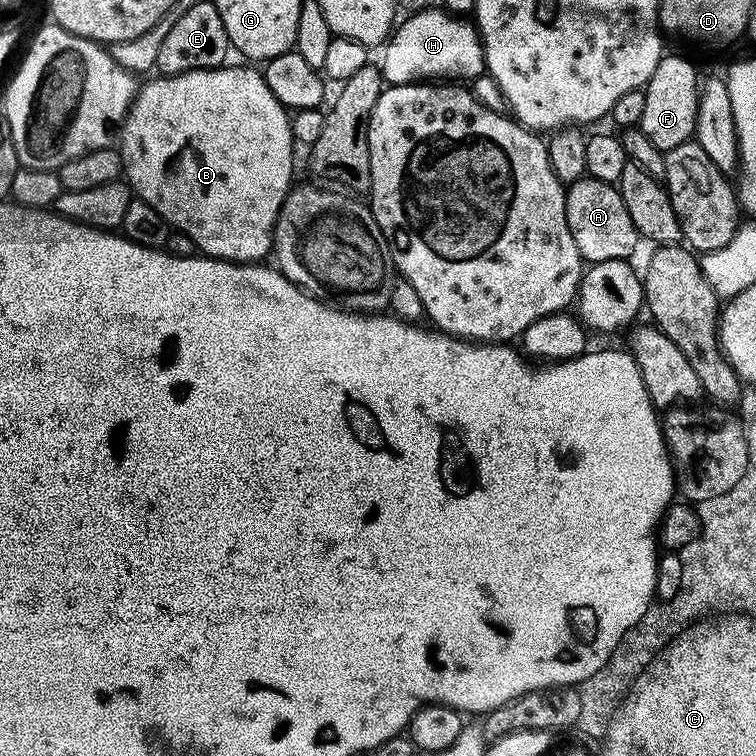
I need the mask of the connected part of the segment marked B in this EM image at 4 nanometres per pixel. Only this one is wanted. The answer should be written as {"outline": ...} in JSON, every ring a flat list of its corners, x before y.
{"outline":[[221,66,218,68,206,68,199,72,185,72,183,76,165,76,163,74,157,75,157,80,152,80,148,85,141,87,136,93,136,100,132,104,132,107,128,109,128,115,124,117,123,124,120,125,118,133,118,151,120,154,120,162,122,165,122,172,125,177,132,176,130,179,130,187,133,193,138,194,139,199,147,200,150,206,154,206,158,210,158,214,162,214,162,218,173,229,176,228,180,232,185,232,194,243,197,244,201,253,209,256,217,257,221,260,235,260,237,262,260,262,263,261,269,255,272,247,272,228,276,224,276,216,280,212,280,201,282,197,287,193,292,180,292,128,288,125,289,113,286,111,284,105,280,104,275,98,274,94,270,90,270,86,266,86,263,75,259,71,256,72,255,67,244,66,248,68,228,68,229,66]]}

